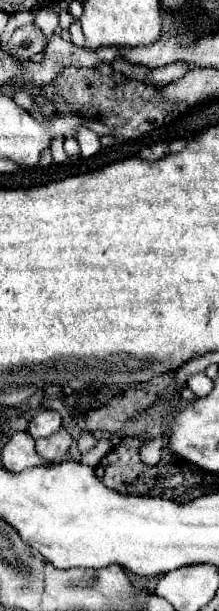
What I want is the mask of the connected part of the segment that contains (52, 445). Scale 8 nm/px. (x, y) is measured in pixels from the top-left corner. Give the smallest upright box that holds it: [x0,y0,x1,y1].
[36,428,72,462]

